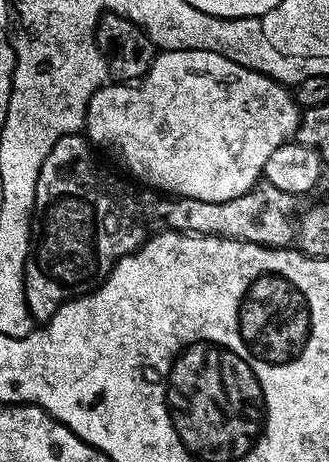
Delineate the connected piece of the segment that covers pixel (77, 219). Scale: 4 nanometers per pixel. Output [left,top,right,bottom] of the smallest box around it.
[26,134,296,320]

